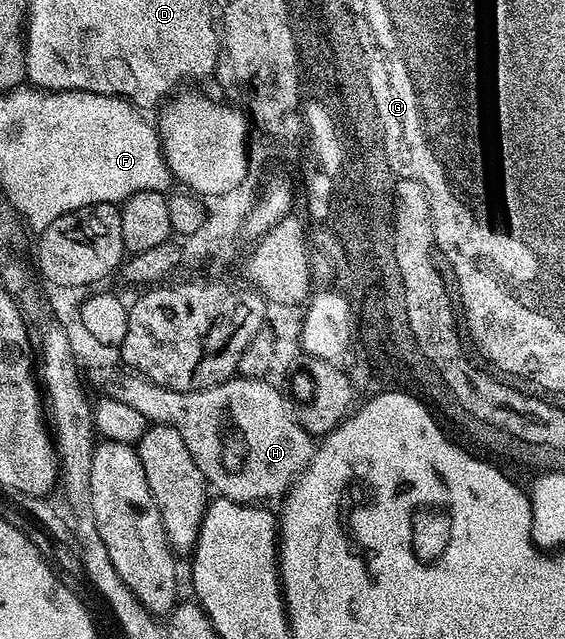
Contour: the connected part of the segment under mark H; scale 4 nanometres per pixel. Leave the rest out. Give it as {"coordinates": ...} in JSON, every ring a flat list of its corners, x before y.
{"coordinates":[[95,345,94,359,90,362,90,378,103,391,105,397,120,401,129,408,140,412,147,423,159,426,171,426,180,432,184,444,188,444,188,452,192,452,192,460,206,477,206,485,211,491,233,502,262,504,265,498,281,499,294,484,295,478,310,464,316,449,315,439,296,420,294,407,290,399,281,389,268,383,268,380,243,378,235,376,227,382,209,386,203,390,169,390,136,370,123,368,120,365,120,354,113,346]]}

